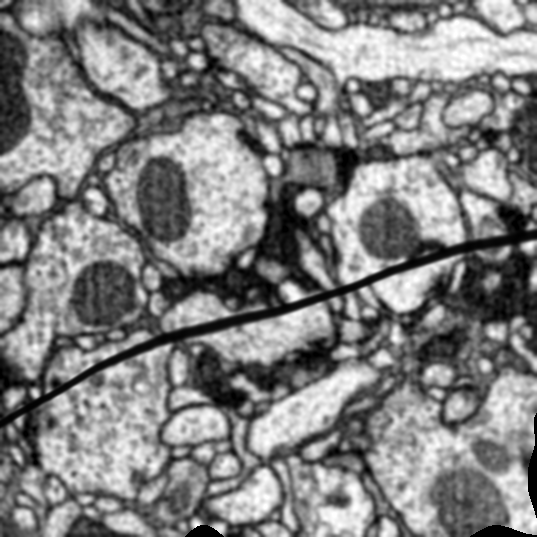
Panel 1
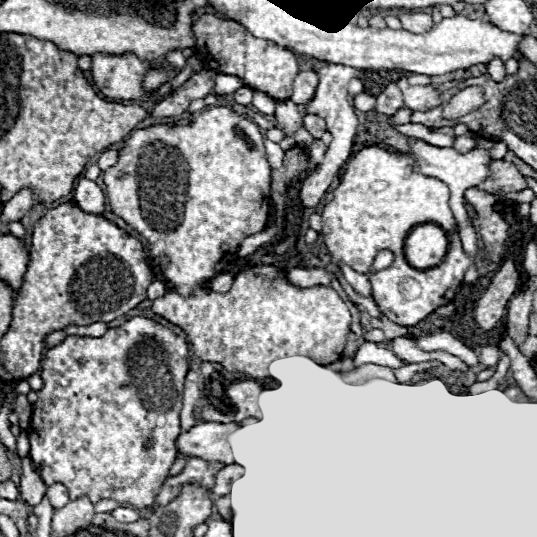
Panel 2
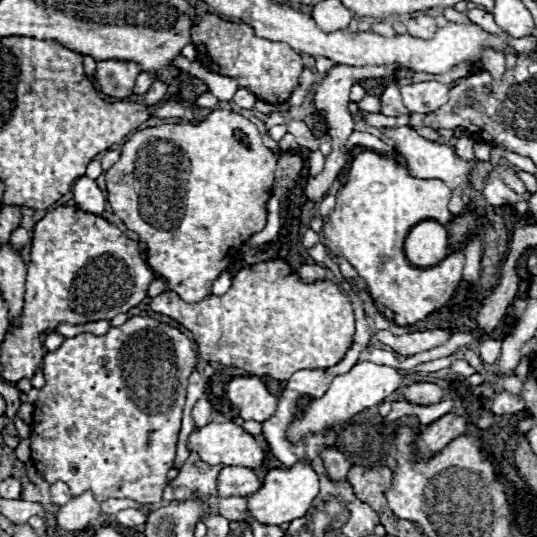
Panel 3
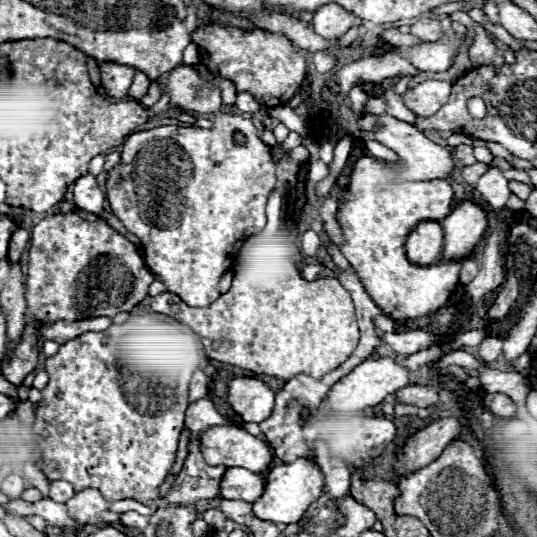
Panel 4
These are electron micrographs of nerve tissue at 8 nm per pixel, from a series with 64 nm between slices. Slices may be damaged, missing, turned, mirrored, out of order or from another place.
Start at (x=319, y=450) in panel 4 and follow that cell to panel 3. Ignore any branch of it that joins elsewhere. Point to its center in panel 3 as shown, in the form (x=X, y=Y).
(x=336, y=465)

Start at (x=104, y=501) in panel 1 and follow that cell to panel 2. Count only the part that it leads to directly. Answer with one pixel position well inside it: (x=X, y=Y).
(x=125, y=515)

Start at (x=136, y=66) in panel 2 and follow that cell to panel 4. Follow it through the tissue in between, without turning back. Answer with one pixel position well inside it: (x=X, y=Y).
(x=116, y=79)

